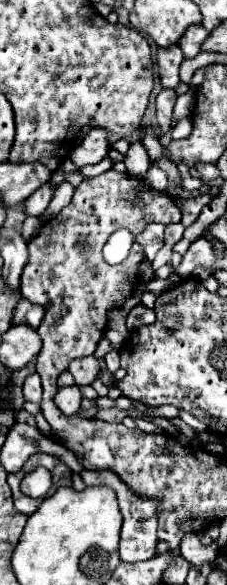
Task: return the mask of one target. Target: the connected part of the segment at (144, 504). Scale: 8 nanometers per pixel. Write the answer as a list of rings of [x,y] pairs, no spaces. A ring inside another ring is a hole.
[[[83,471],[81,473],[85,485],[107,485],[111,487],[117,497],[119,497],[119,509],[123,515],[123,529],[121,529],[121,543],[119,543],[119,555],[121,561],[127,563],[137,563],[137,561],[147,561],[151,557],[155,557],[157,549],[157,507],[159,507],[159,499],[153,497],[141,497],[137,493],[133,493],[121,479],[117,473],[111,471]]]

